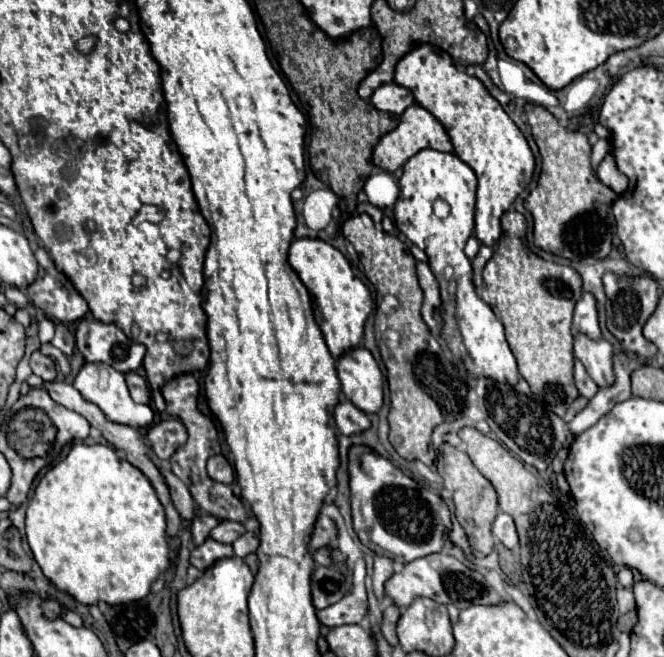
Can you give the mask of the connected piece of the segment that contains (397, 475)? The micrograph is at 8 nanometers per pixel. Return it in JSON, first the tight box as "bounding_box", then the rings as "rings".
{"bounding_box":[349,446,451,562],"rings":[[[353,446],[349,450],[349,474],[353,526],[363,546],[395,562],[411,562],[443,550],[451,530],[451,514],[437,494],[405,476],[397,466],[367,446]]]}

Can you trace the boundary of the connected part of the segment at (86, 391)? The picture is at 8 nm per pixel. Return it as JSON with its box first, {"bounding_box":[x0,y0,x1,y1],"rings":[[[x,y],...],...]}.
{"bounding_box":[73,364,155,428],"rings":[[[85,364],[79,372],[79,376],[75,378],[73,384],[81,396],[93,404],[97,404],[101,408],[101,412],[105,412],[105,416],[109,420],[113,420],[115,424],[125,424],[131,428],[149,428],[149,424],[153,424],[155,414],[151,410],[151,406],[143,406],[143,404],[135,404],[129,396],[127,384],[125,384],[125,376],[121,372],[117,372],[113,366],[107,364]]]}

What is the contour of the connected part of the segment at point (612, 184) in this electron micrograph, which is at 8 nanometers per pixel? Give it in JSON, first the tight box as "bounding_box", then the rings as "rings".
{"bounding_box":[597,154,628,194],"rings":[[[607,154],[605,158],[603,158],[603,162],[599,164],[597,176],[599,176],[599,180],[601,180],[605,186],[609,186],[615,194],[623,194],[628,188],[628,178],[625,178],[625,176],[617,170],[615,158],[613,158],[611,154]]]}

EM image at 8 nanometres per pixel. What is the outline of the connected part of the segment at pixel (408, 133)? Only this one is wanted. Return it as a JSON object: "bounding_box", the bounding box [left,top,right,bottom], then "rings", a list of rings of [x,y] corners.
{"bounding_box":[373,104,453,172],"rings":[[[411,104],[411,106],[403,112],[399,126],[397,126],[395,130],[387,132],[387,134],[379,140],[377,148],[373,150],[373,164],[379,166],[381,170],[387,170],[387,172],[399,172],[401,166],[403,166],[413,154],[417,154],[419,150],[423,150],[423,148],[427,148],[427,146],[433,148],[433,150],[441,150],[441,152],[453,152],[451,138],[449,138],[449,134],[445,132],[445,128],[441,126],[441,122],[439,122],[429,110],[425,110],[423,106]]]}

